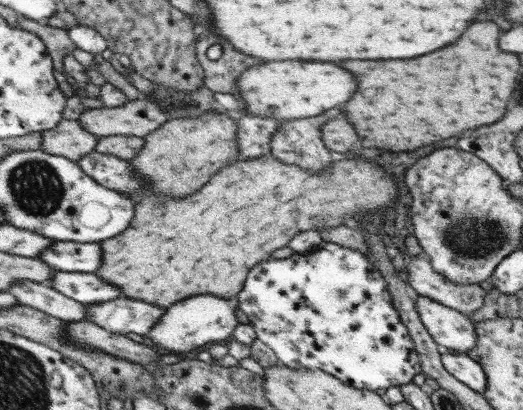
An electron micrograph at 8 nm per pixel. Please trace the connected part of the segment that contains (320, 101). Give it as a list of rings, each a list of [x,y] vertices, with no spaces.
[[[285,60],[285,62],[269,62],[244,70],[236,82],[238,98],[243,100],[251,115],[277,118],[283,121],[319,116],[325,110],[331,110],[343,102],[347,102],[357,82],[353,74],[331,64],[331,62],[301,62],[301,60]]]

